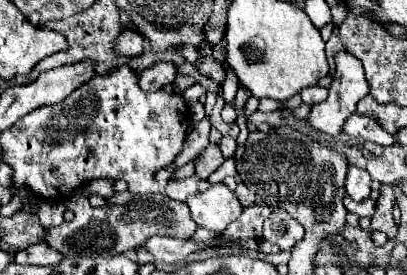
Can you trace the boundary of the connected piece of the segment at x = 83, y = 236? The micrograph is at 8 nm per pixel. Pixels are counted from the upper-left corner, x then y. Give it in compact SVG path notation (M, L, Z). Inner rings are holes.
M78 191L78 213L70 223L62 223L58 227L48 227L44 241L52 249L60 251L66 257L114 257L128 249L136 249L140 243L154 235L168 235L190 239L196 231L196 223L192 223L190 211L186 203L176 203L162 193L154 197L138 197L126 205L108 205L108 207L92 207L88 203L88 193Z

